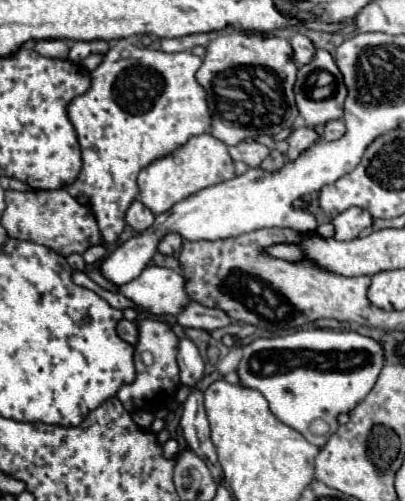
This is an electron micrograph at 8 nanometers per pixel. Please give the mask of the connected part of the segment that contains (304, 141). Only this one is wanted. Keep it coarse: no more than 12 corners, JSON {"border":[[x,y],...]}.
{"border":[[309,126],[293,130],[285,150],[289,160],[315,144],[317,132]]}

